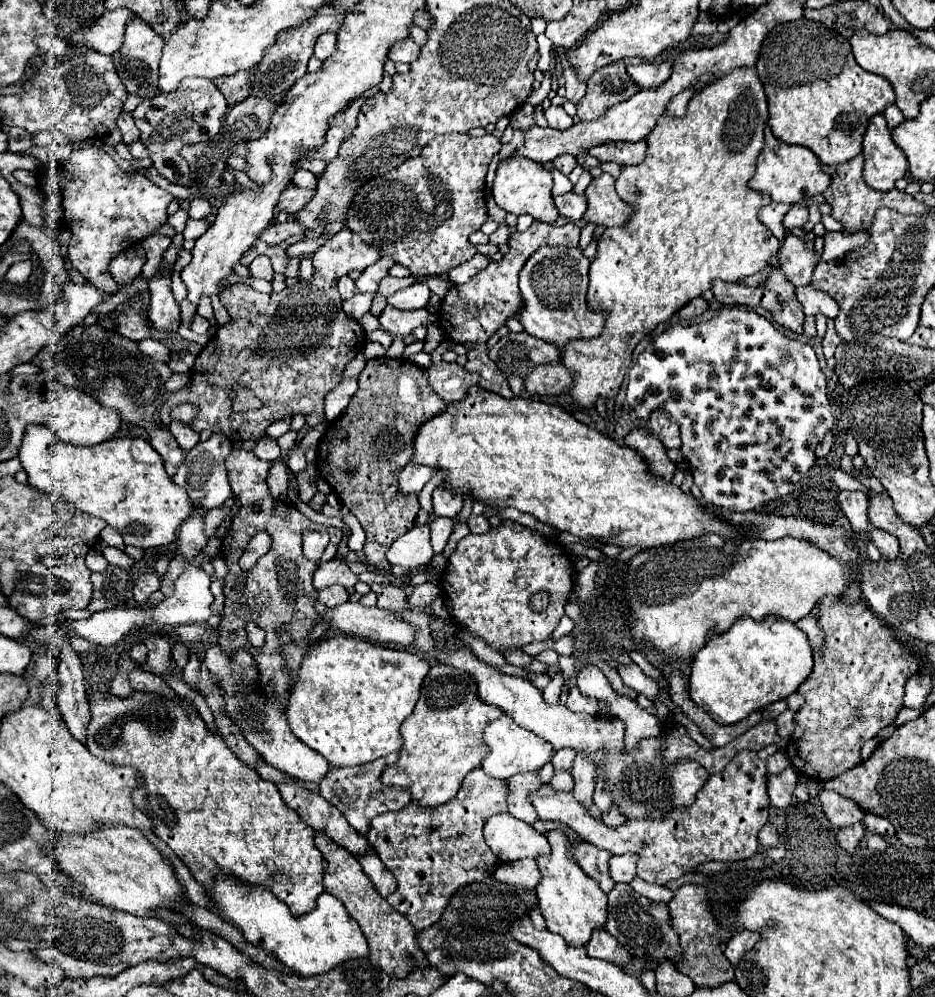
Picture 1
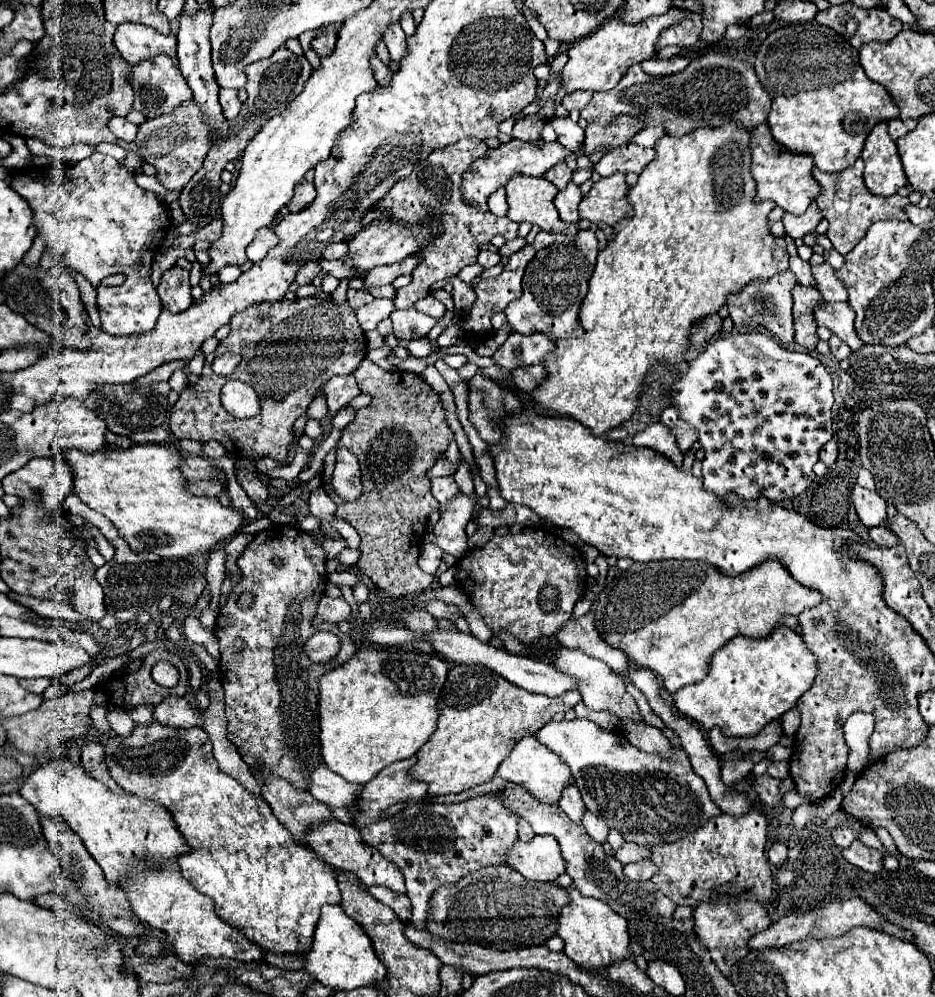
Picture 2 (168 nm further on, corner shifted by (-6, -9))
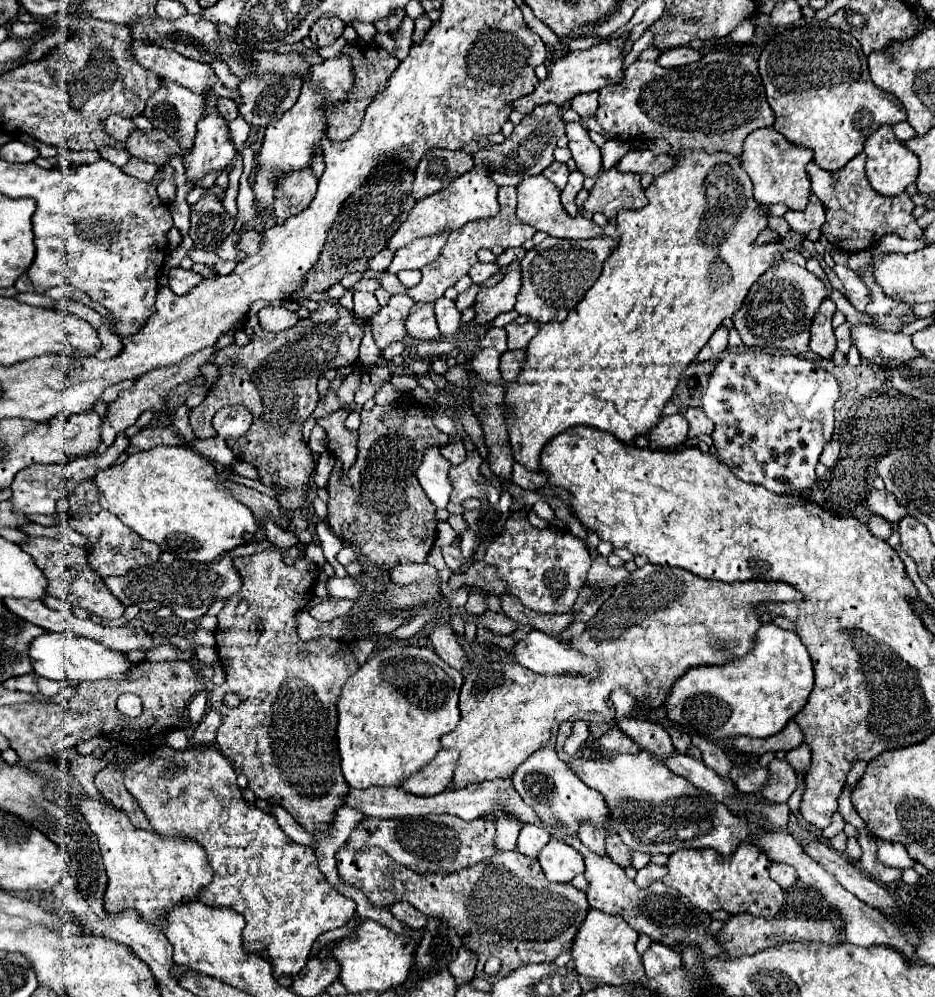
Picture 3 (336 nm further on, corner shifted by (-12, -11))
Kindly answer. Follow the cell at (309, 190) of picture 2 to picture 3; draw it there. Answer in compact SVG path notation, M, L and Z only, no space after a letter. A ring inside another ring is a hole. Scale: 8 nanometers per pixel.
M303 168L297 172L287 172L279 176L275 190L273 214L279 220L287 220L293 214L305 210L317 192L317 176L311 168Z

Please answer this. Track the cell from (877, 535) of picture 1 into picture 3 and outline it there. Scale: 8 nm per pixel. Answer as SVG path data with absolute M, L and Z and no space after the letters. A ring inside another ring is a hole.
M871 514L869 522L867 522L867 528L869 528L869 532L871 532L873 536L877 536L877 538L881 538L881 540L887 540L887 538L891 536L891 532L893 532L891 524L889 524L885 518L877 516L877 514Z

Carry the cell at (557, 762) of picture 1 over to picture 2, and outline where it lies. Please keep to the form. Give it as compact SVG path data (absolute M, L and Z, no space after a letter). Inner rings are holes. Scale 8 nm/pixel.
M567 784L563 788L563 794L561 794L561 800L559 800L559 808L577 824L581 824L581 818L583 818L583 810L585 810L585 804L581 800L581 792L575 784Z

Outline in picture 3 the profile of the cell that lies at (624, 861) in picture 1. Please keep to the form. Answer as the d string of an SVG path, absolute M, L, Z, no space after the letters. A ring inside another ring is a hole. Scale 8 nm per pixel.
M647 864L645 868L641 868L635 876L635 884L639 888L647 888L649 884L661 880L667 874L667 866L659 866L659 864Z

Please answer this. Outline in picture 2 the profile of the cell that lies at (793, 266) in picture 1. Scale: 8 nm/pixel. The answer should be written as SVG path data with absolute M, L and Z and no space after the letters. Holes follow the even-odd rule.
M823 262L823 264L813 264L811 266L813 278L815 278L815 288L821 292L825 302L843 302L847 300L847 290L843 282L835 278L835 270Z

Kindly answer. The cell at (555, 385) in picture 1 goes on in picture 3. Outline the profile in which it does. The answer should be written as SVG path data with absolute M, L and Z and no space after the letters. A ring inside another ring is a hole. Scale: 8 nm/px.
M507 350L507 352L501 356L501 364L499 364L499 372L501 372L503 380L507 380L507 382L513 382L513 380L517 378L517 372L521 370L521 362L519 362L519 360L513 360L513 362L511 362L511 358L519 358L519 356L517 356L517 352Z

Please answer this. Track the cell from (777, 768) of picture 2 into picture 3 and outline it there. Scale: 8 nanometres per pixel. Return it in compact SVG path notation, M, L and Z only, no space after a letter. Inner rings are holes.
M773 758L767 766L769 770L770 781L765 785L760 795L769 802L786 803L791 796L791 792L797 788L797 774L789 766L787 760Z

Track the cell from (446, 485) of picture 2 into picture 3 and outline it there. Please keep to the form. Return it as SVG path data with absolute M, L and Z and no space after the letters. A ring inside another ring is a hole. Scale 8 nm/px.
M439 446L425 448L421 468L417 468L417 478L425 494L429 496L429 500L437 508L445 508L449 502L449 494L451 494L451 482L447 476L451 462L445 460L439 450L441 450Z

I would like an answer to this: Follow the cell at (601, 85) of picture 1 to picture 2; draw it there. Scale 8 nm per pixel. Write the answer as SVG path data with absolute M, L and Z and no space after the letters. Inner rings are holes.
M705 54L679 74L667 78L651 78L639 64L631 66L613 90L593 94L591 102L581 110L581 118L605 126L619 114L647 114L647 118L655 120L655 126L663 126L669 136L683 136L699 126L721 126L721 122L731 120L755 128L767 120L769 110L771 98L747 62L735 60L727 54Z

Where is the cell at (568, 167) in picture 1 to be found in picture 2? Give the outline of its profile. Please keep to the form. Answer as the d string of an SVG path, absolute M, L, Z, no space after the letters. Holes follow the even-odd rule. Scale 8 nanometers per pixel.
M563 162L563 164L559 164L559 166L555 166L555 170L553 170L553 172L547 172L547 174L545 174L545 178L547 178L549 182L553 182L559 190L563 190L563 188L569 184L571 176L573 176L573 172L567 168L567 164L565 164L565 162Z

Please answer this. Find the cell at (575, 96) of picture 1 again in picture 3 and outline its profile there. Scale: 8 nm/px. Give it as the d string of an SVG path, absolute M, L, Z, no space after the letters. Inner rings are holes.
M589 92L589 94L577 94L573 100L571 100L571 108L583 116L583 118L589 118L589 116L595 116L597 112L597 92Z

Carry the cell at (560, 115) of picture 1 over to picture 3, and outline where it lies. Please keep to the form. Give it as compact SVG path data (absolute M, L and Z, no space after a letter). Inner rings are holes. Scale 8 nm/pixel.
M567 122L565 126L569 138L569 150L577 162L577 170L583 176L597 176L601 172L601 150L589 138L589 132L579 122Z

